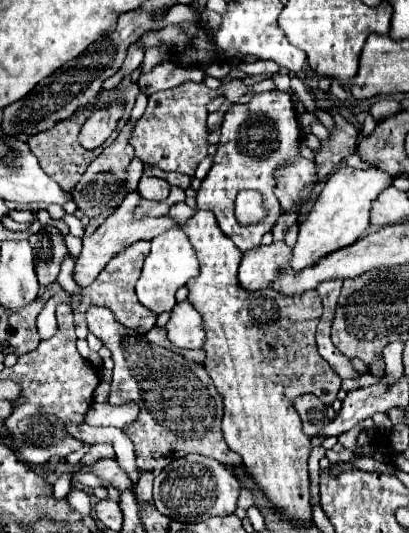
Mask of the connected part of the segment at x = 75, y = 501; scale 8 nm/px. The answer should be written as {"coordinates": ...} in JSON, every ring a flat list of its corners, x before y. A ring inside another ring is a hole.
{"coordinates":[[72,489,67,495,67,500,74,510,80,512,83,516,91,517,90,498,83,490]]}

